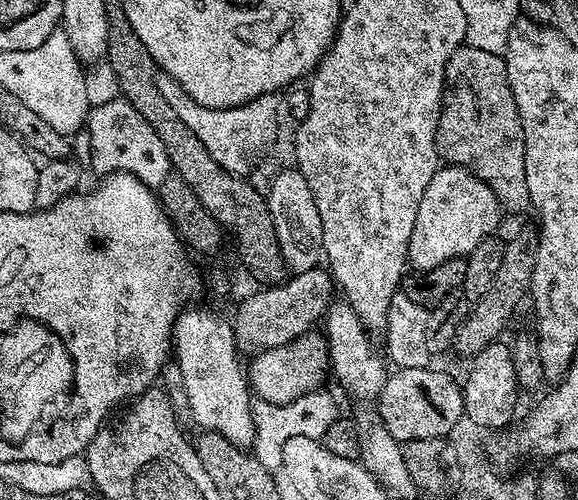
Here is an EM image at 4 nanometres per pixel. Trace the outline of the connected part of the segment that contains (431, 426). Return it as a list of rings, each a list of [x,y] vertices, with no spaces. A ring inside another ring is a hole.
[[[429,366],[397,368],[386,377],[375,409],[387,432],[399,443],[452,435],[457,421],[465,418],[465,395],[458,379],[456,382],[451,375],[433,369]]]

